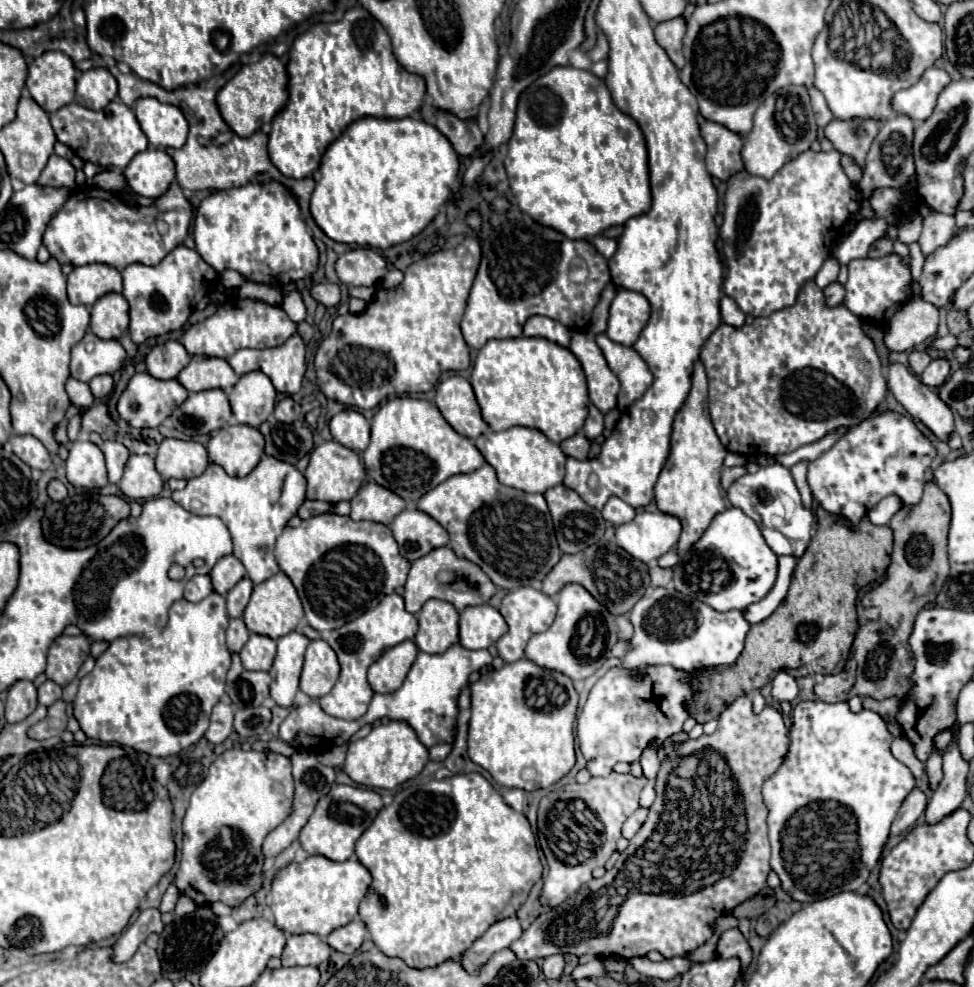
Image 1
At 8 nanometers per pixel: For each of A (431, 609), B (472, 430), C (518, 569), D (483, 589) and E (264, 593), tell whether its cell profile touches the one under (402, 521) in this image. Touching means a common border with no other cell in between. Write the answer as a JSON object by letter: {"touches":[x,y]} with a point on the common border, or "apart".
{"A":"apart","B":"apart","C":{"touches":[435,521]},"D":{"touches":[429,552]},"E":"apart"}

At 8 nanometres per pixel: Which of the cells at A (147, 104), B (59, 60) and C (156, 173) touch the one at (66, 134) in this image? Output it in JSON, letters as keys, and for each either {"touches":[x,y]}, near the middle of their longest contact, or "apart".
{"A":{"touches":[140,127]},"B":{"touches":[61,107]},"C":{"touches":[133,157]}}

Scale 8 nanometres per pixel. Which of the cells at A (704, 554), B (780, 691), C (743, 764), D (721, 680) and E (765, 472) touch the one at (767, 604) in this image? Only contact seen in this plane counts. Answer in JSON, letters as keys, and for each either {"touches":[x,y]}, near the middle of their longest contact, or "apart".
{"A":{"touches":[769,590]},"B":"apart","C":"apart","D":{"touches":[783,598]},"E":{"touches":[788,555]}}

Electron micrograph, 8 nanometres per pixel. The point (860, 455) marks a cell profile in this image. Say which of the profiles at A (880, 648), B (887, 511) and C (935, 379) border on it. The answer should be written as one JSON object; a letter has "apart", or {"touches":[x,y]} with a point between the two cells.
{"A":{"touches":[921,496]},"B":{"touches":[883,498]},"C":"apart"}

